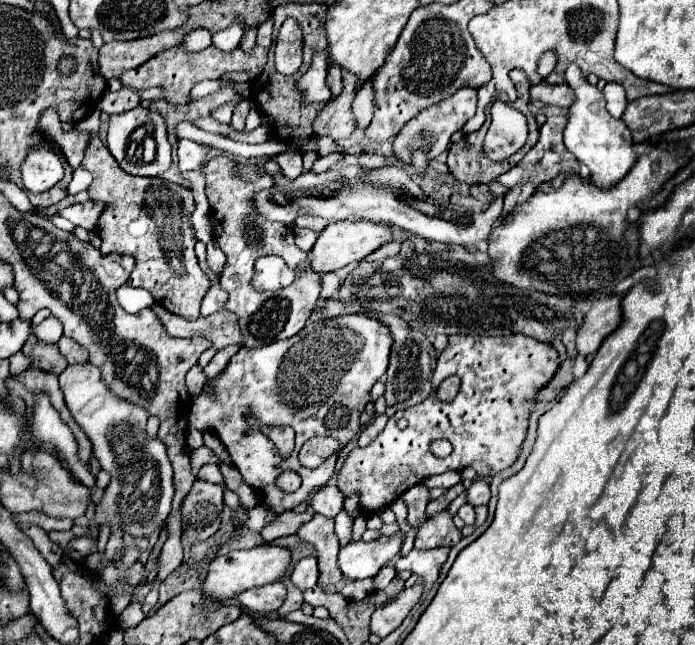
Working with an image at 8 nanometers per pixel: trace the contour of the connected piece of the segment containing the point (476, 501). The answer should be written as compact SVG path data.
M473 481L471 487L467 489L467 503L477 507L477 505L487 505L489 503L489 485L487 481Z

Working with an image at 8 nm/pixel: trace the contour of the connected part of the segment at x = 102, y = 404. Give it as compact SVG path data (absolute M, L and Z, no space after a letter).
M91 363L69 365L59 375L59 385L71 415L91 439L95 457L101 467L113 475L105 489L105 497L97 507L97 523L101 525L103 519L107 519L113 525L113 521L119 523L121 519L121 529L129 531L133 537L147 537L161 529L161 523L171 511L173 499L171 463L167 461L165 445L157 437L145 437L147 411L115 399L115 395L103 385L99 369Z

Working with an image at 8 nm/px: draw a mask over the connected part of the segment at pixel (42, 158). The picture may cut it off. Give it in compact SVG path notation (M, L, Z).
M45 141L29 147L21 165L21 179L25 189L31 193L43 193L63 179L63 163L51 143Z

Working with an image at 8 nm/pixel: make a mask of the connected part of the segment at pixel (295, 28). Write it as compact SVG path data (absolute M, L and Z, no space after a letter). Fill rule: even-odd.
M287 19L277 37L275 65L283 75L293 75L301 67L301 49L303 49L303 33L295 19Z

